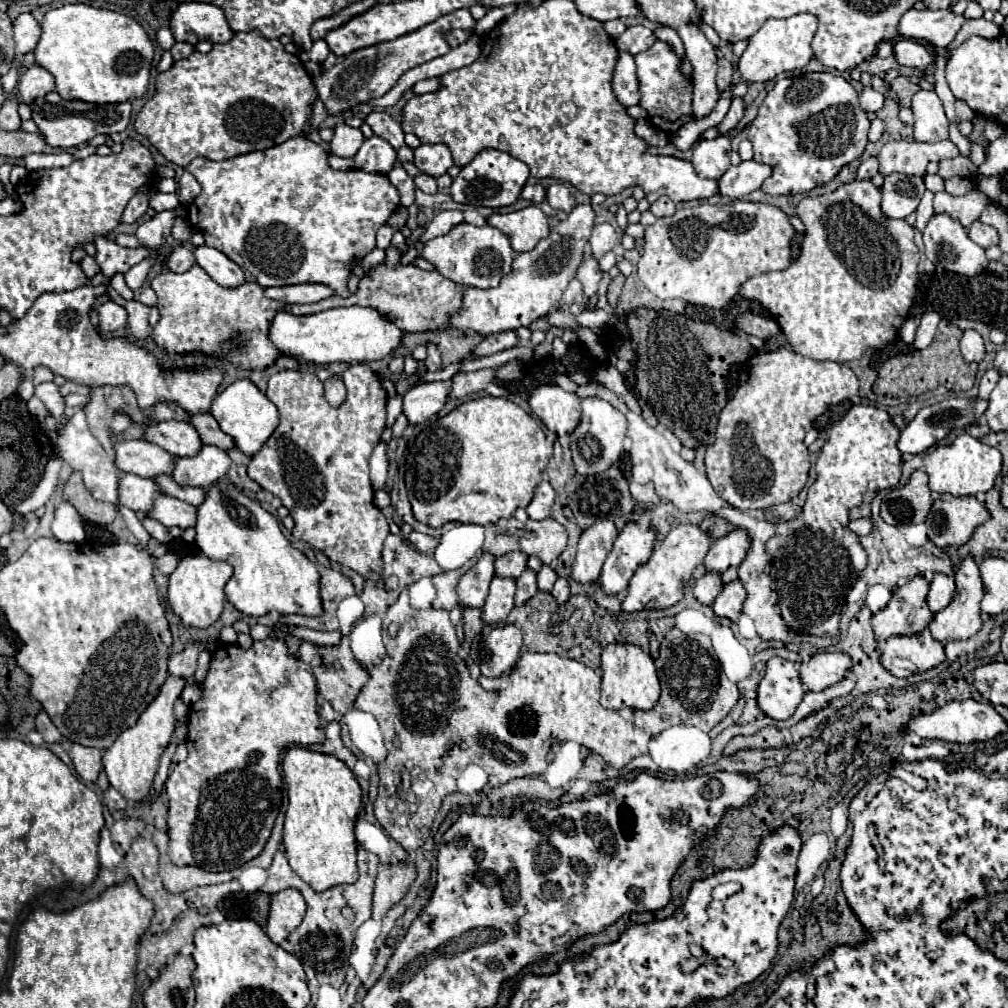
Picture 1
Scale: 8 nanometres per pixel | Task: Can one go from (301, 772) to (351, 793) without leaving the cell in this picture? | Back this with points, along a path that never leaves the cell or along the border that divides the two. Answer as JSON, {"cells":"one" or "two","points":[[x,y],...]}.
{"cells":"one","points":[[336,793]]}

